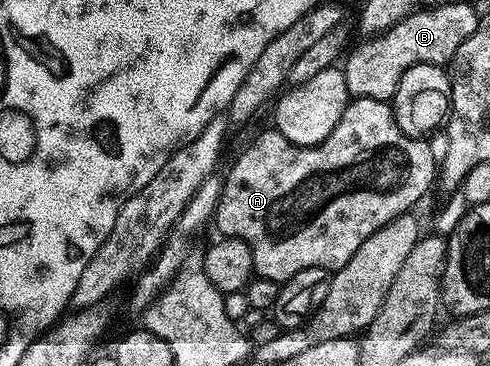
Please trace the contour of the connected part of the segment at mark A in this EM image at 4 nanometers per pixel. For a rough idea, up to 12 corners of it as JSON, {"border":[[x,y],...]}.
{"border":[[353,98],[332,135],[273,127],[212,222],[254,272],[344,267],[429,191],[428,140]]}

